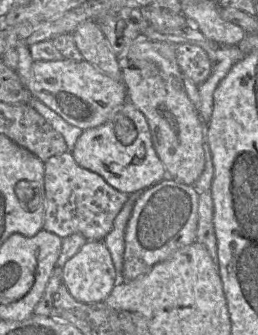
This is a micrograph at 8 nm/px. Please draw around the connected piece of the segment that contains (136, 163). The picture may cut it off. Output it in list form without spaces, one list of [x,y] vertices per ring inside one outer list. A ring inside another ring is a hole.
[[[128,101],[104,124],[83,131],[71,153],[79,166],[100,175],[113,188],[128,195],[138,193],[167,176],[165,166],[153,147],[145,116]],[[135,128],[137,138],[127,144],[124,141],[125,134]]]

